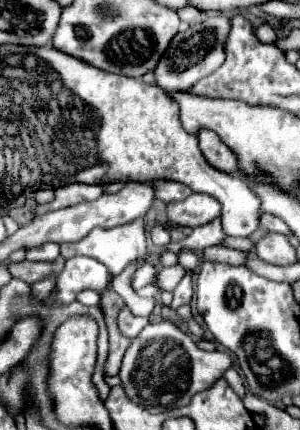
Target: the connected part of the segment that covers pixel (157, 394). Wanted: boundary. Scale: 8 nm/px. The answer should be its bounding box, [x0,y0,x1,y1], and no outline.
[120,322,232,414]

